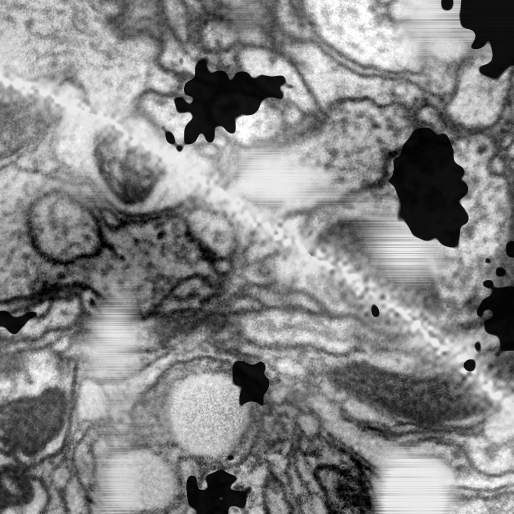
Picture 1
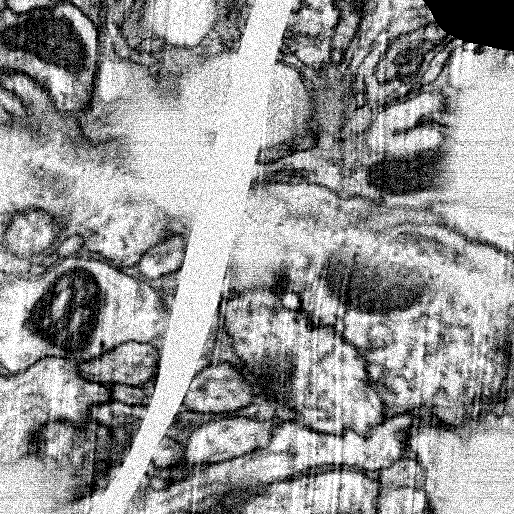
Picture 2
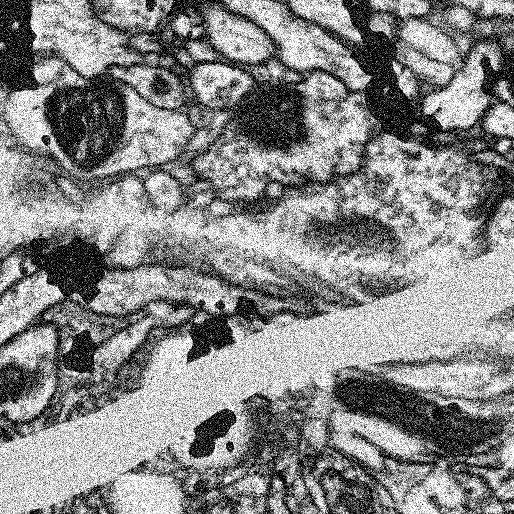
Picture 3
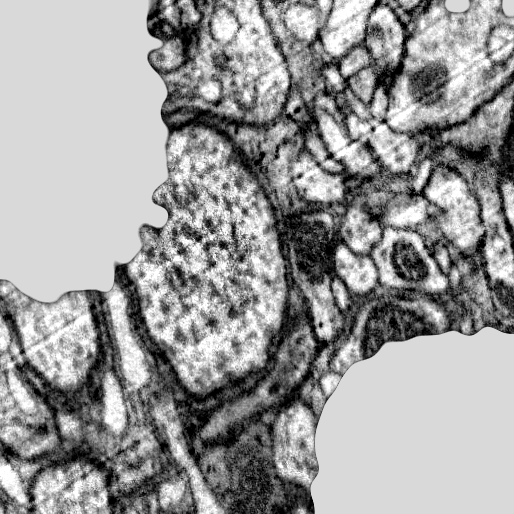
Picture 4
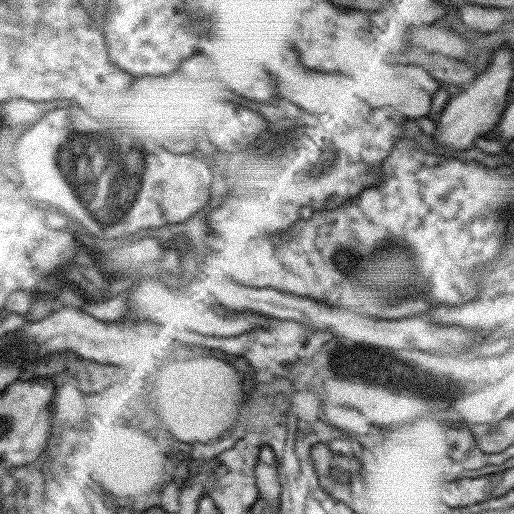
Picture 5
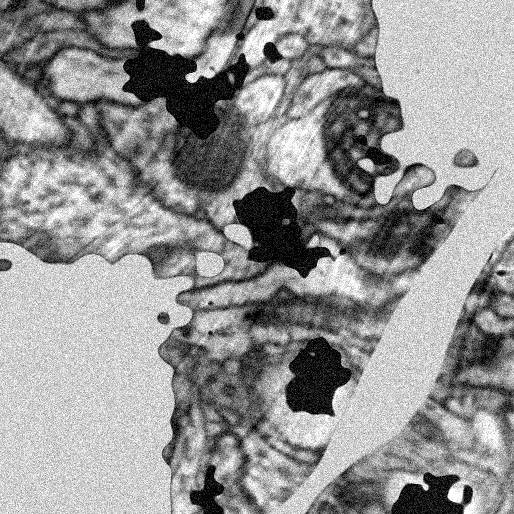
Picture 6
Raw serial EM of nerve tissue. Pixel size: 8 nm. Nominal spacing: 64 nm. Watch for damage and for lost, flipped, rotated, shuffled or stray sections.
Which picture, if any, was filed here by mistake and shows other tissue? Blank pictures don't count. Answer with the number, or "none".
4

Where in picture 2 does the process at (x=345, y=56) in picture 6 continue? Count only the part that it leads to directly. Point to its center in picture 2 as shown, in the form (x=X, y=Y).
(x=114, y=413)

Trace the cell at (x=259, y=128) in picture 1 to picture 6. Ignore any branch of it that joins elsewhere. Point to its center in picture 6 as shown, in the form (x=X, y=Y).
(x=260, y=99)

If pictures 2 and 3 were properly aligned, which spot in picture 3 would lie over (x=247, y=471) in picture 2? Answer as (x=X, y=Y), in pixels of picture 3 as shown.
(x=275, y=15)

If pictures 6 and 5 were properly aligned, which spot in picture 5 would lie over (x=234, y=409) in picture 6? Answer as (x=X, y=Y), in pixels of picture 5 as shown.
(x=259, y=418)

